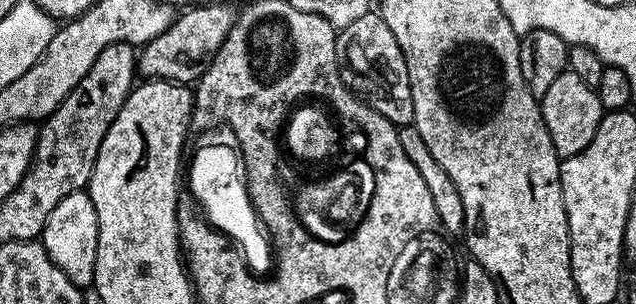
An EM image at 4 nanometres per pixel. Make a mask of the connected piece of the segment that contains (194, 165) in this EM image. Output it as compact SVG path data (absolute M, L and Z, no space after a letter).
M228 143L204 145L197 149L191 163L189 160L187 171L190 189L202 205L207 222L218 232L225 234L231 242L236 241L234 243L252 273L269 274L274 265L273 246L269 236L263 231L261 221L247 193L237 150Z

